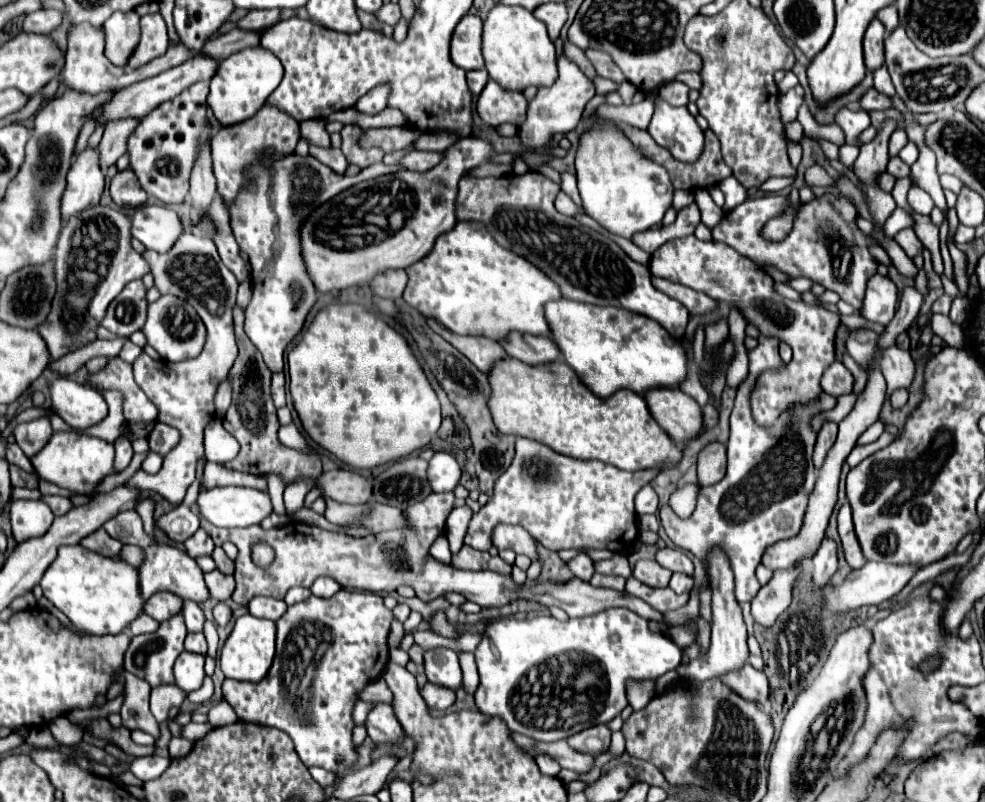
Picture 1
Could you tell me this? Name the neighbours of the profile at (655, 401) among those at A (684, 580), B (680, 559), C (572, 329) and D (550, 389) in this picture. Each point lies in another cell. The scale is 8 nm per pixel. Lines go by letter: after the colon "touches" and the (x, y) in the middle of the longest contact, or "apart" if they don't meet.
A: apart
B: apart
C: touches (660, 389)
D: touches (658, 423)

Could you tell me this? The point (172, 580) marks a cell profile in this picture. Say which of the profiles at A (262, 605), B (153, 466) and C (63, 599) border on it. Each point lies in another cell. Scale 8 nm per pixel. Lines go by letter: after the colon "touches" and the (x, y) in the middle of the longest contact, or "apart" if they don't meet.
A: apart
B: apart
C: touches (140, 585)

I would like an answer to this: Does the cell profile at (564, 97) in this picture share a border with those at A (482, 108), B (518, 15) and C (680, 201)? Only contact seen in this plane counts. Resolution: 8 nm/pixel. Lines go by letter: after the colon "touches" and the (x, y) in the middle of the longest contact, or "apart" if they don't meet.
A: touches (526, 115)
B: touches (556, 77)
C: apart

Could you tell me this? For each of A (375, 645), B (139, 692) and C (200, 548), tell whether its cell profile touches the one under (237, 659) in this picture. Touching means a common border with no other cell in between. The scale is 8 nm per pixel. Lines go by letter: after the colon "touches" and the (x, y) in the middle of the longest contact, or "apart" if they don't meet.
A: touches (269, 668)
B: apart
C: apart

